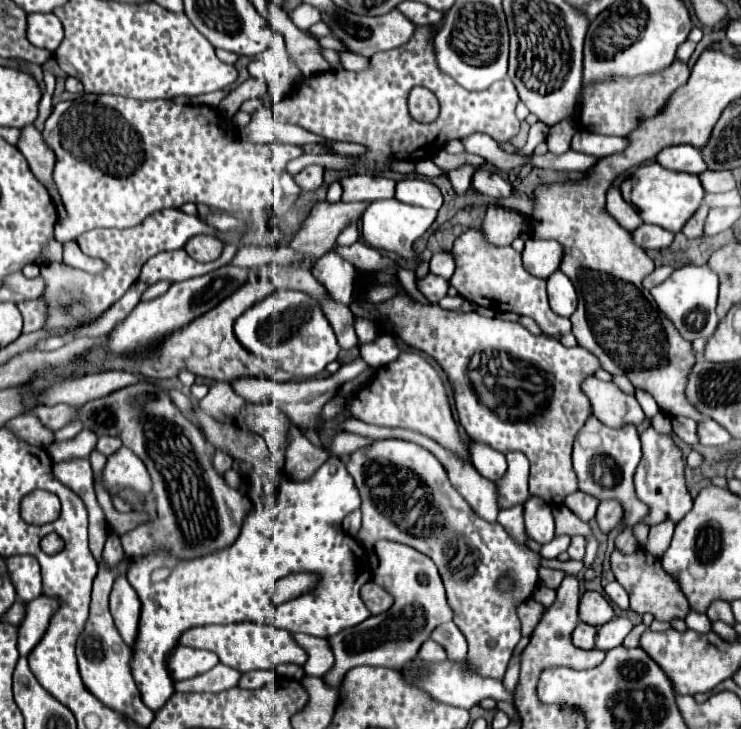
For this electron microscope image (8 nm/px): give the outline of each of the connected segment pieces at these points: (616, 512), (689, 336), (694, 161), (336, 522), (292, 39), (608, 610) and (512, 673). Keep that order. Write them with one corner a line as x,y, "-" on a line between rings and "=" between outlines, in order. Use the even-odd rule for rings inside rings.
601,502
601,506
597,508
597,524
601,528
603,534
609,534
613,528
617,528
619,520
623,518
623,510
621,510
621,504
619,502
=
683,266
677,268
663,284
651,288
651,296
657,302
657,308
671,320
675,330
687,340
693,342
695,338
709,338
715,328
717,328
717,314
715,314
715,304
717,304
717,290
719,282
713,270
707,266
=
679,144
679,146
671,146
661,150
655,160
667,168
667,170
675,170
675,172
689,172
689,174
701,174
707,170
701,152
689,144
=
331,456
305,482
295,482
289,476
281,476
281,482
275,490
273,502
271,502
271,498
267,498
263,494
263,490
259,490
259,478
257,476
247,476
247,492
245,494
251,498
253,510
247,514
243,528
241,528
241,534
239,534
239,538
235,540
233,546
219,550
219,552
213,552
211,556
187,560
187,562
177,560
177,558
173,558
171,554
165,554
165,552
155,552
149,558
129,562
127,580
135,588
139,600
141,600
141,618
139,618
137,638
135,638
135,644
131,648
131,652
133,652
131,674
137,682
137,686
143,686
143,702
147,706
149,706
149,702
153,702
153,706
149,706
153,710
157,710
157,706
161,706
165,702
165,698
163,698
163,674
165,674
165,682
185,680
185,678
193,678
193,676
199,676
199,674
211,670
219,662
217,654
213,654
213,652
187,648
187,646
181,646
181,644
177,646
179,636
187,628
195,628
195,626
201,626
201,624
229,624
229,622
249,620
249,622
259,622
259,624
271,624
271,626
283,628
287,632
305,632
305,634
311,634
311,636
329,638
329,636
333,636
333,634
337,634
345,628
361,624
363,620
367,620
371,616
369,610
365,608
363,600
359,598
359,588
365,582
371,580
367,556
365,556
363,548
359,546
359,574
357,574
355,556
349,548
349,546
355,546
355,540
339,528
341,520
349,512
353,512
361,506
355,482
347,474
347,468
339,458
-
263,500
267,500
269,506
263,506
-
155,570
169,570
169,574
167,574
167,578
157,580
157,578
153,578
-
299,572
317,574
319,576
317,586
311,592
305,592
305,594
301,594
293,600
287,600
279,606
273,606
271,596
275,592
275,582
289,576
289,574
299,574
-
165,658
167,658
169,674
165,670
=
279,10
275,18
271,18
271,28
283,34
287,54
301,68
303,76
313,76
327,70
327,60
321,56
321,46
317,44
317,40
301,32
283,10
=
583,592
579,600
579,620
591,626
603,626
613,618
613,608
599,592
=
519,656
511,658
509,668
507,668
507,674
505,674
505,678
503,678
503,684
505,684
505,688
507,688
509,692
515,692
517,682
519,682

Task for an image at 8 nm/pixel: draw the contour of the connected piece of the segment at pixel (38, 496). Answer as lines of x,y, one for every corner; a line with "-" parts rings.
33,490
21,500
21,518
27,524
49,524
59,518
59,498
47,490

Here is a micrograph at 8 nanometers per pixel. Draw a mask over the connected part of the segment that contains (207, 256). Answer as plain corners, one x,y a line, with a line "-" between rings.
197,234
185,244
185,252
197,262
217,260
221,256
221,250
223,250
223,242
215,236
207,236
207,234

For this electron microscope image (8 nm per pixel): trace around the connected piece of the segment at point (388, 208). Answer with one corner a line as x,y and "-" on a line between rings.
391,198
391,200
377,200
365,210
365,214
361,218
361,228
363,228
361,232
363,232
365,242
371,248
395,252
395,254
405,258
405,254
409,254
413,242
419,236
423,236
429,230
429,226
435,222
435,216
437,216
437,210
427,210
427,208
401,204
395,198

